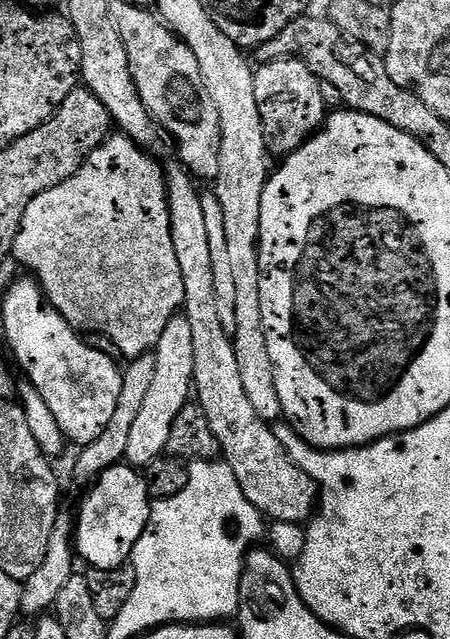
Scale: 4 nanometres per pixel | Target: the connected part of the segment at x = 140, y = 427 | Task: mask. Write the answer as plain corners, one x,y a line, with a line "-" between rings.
184,314
173,316
171,322
167,322
157,343
155,355
155,379
147,390
147,398
143,400
143,407
139,410
139,418
135,418
135,423
131,426
131,435
127,438
125,451
125,460
138,470
147,469
149,464
166,455
171,426
175,426
179,410
183,410
183,406
190,403
191,393
195,388
195,334
192,333
191,322

